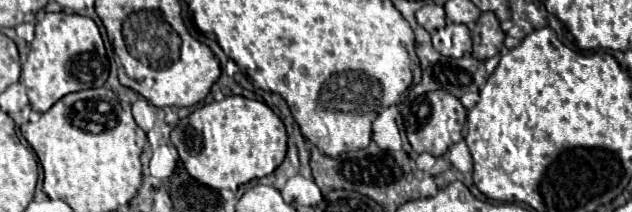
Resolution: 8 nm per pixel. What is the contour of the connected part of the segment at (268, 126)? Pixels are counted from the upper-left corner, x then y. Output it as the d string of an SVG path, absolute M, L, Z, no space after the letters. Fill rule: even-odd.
M230 95L194 109L174 125L170 139L186 171L212 189L236 191L252 179L270 175L286 155L286 129L280 117L266 103L242 95Z

